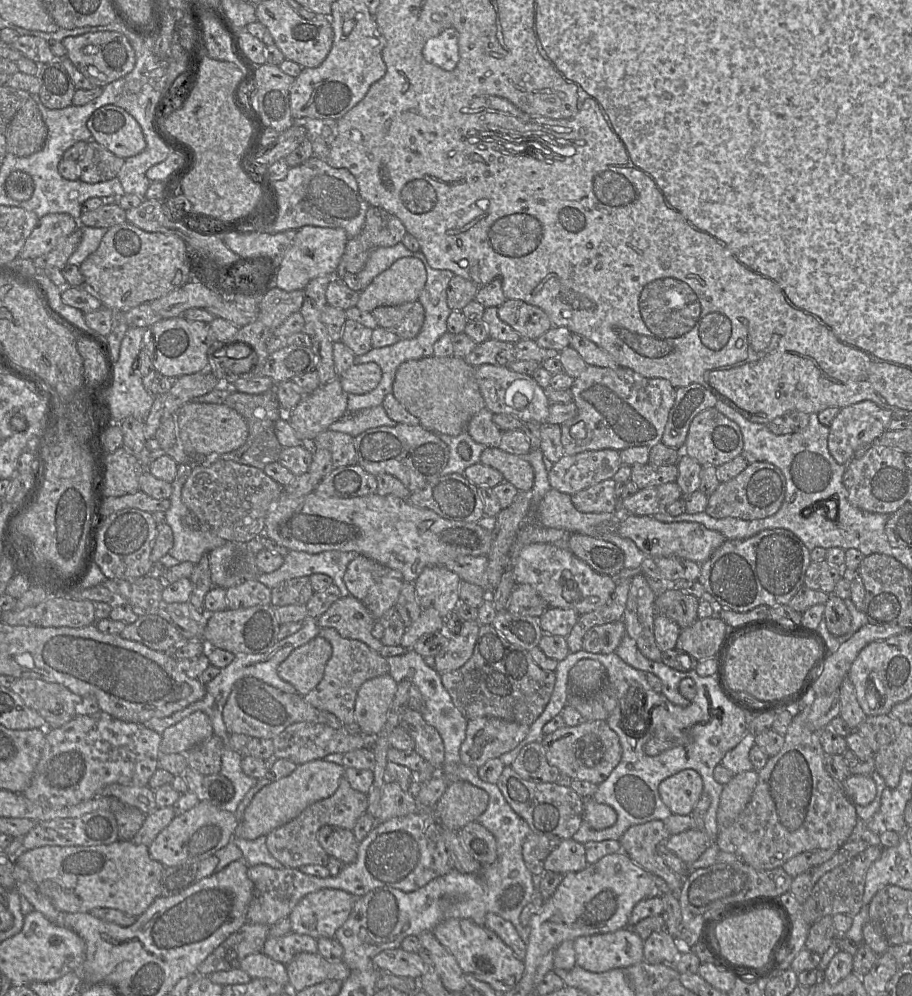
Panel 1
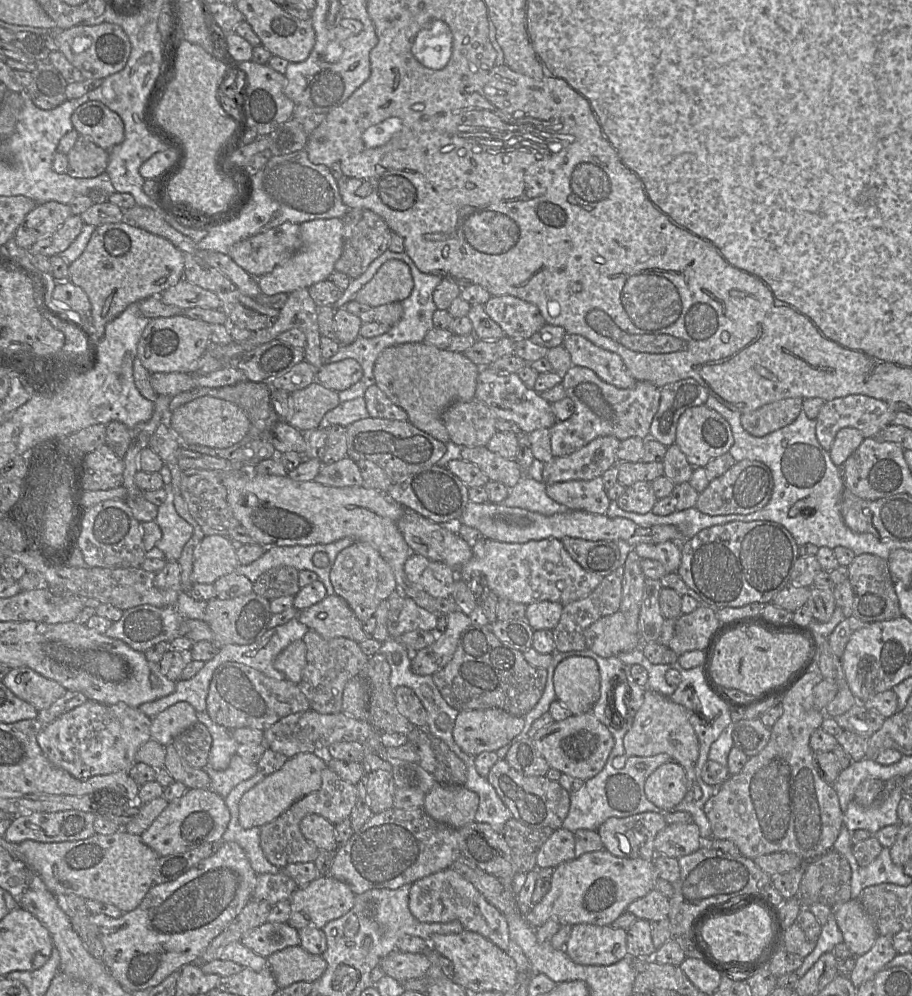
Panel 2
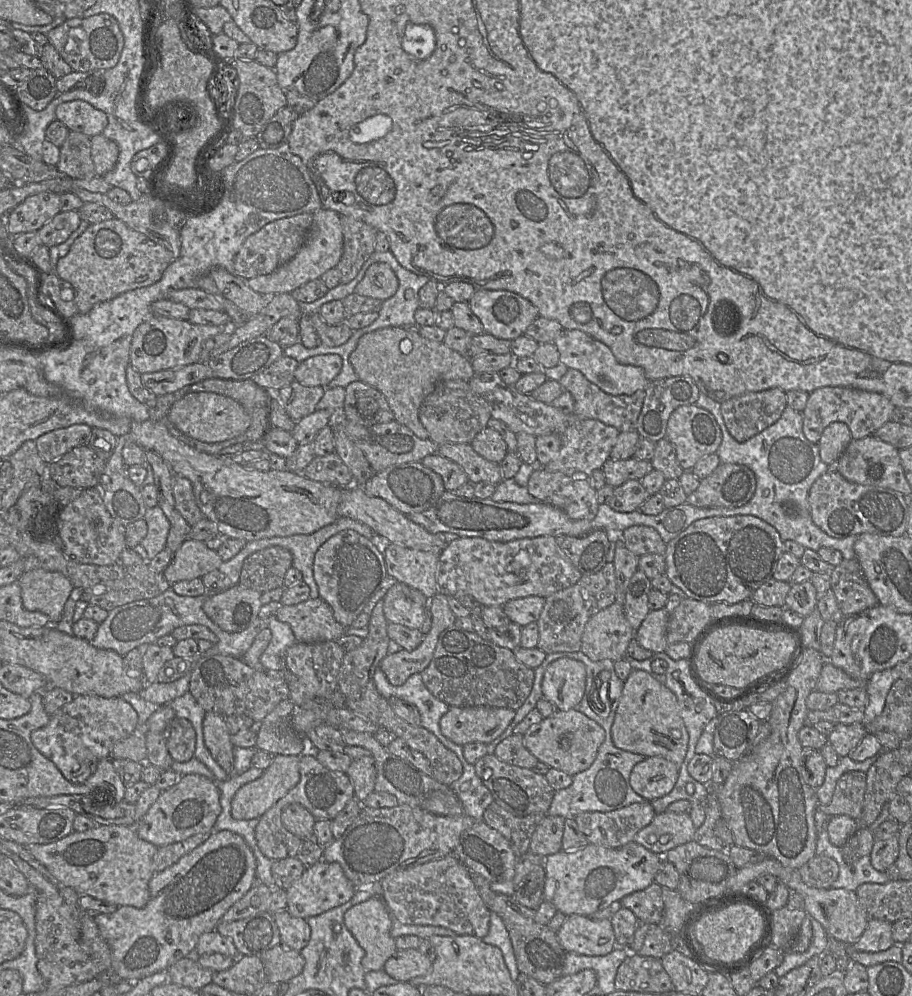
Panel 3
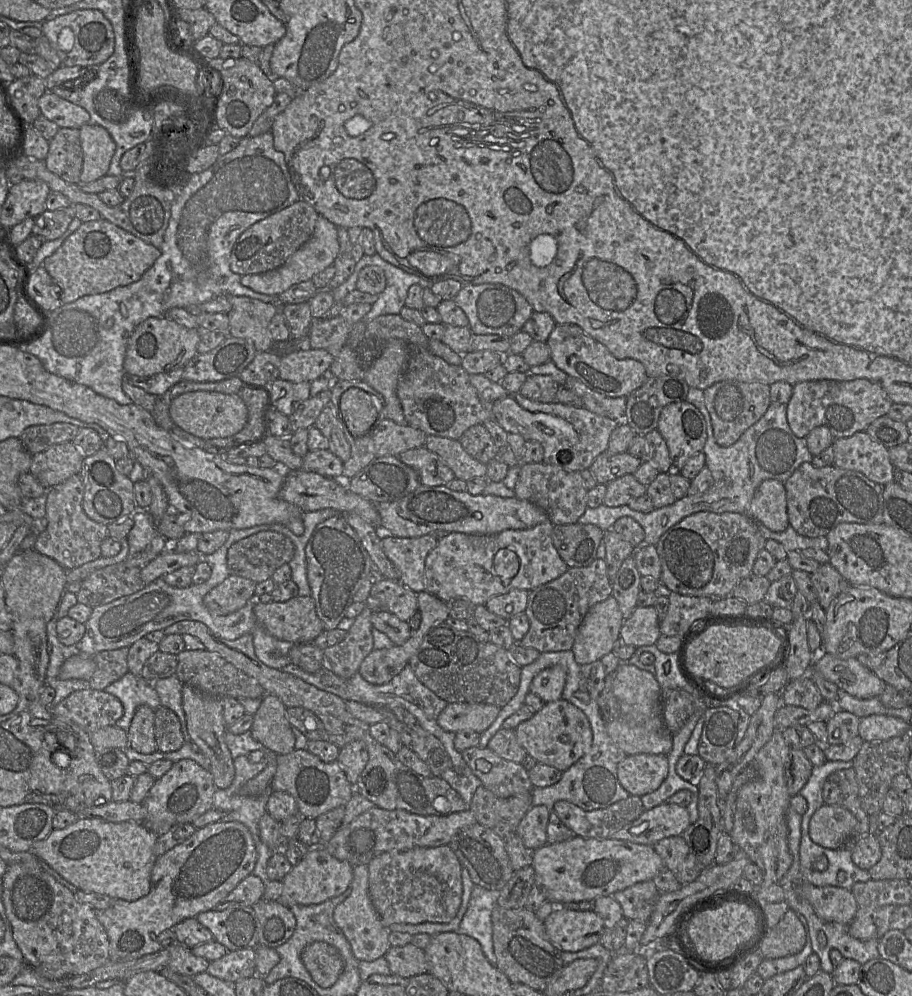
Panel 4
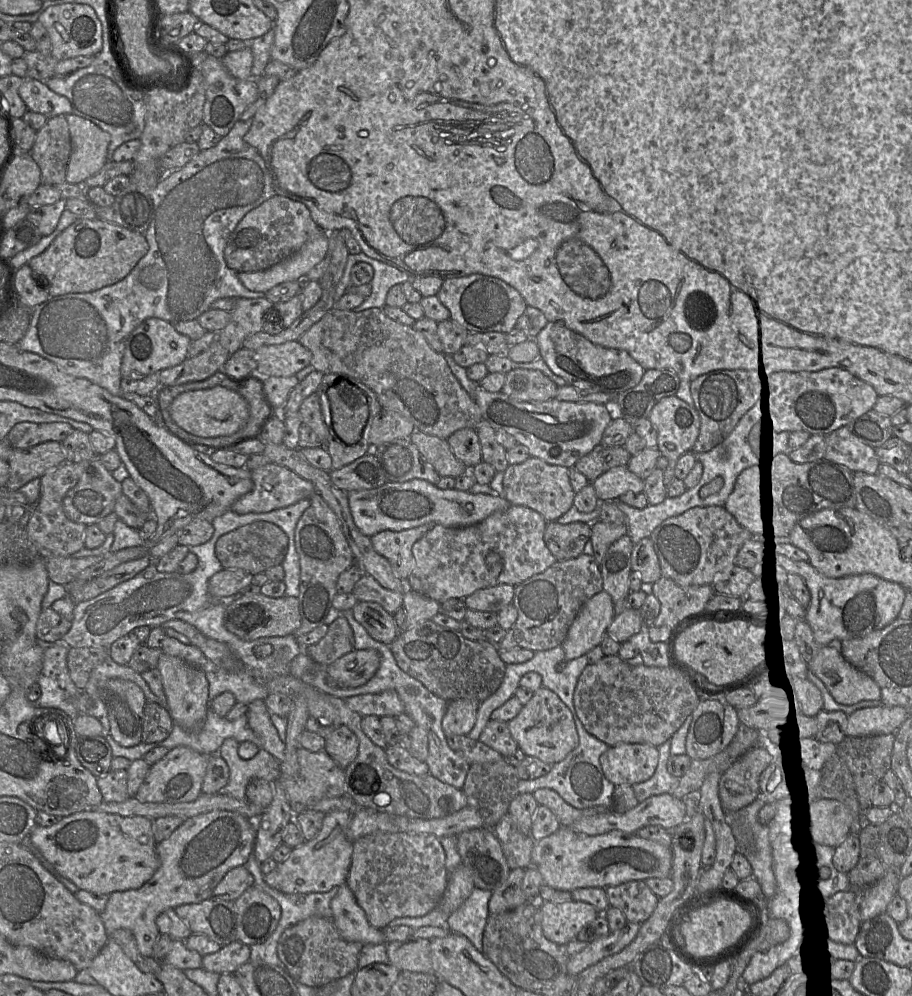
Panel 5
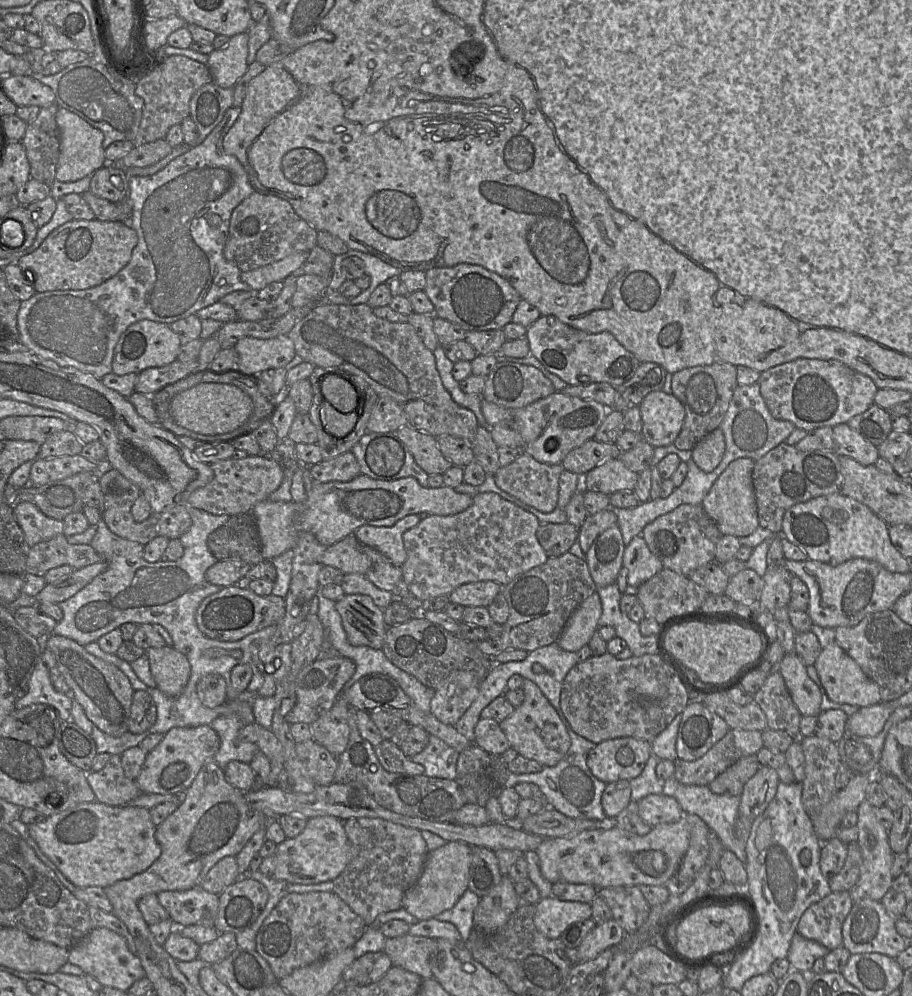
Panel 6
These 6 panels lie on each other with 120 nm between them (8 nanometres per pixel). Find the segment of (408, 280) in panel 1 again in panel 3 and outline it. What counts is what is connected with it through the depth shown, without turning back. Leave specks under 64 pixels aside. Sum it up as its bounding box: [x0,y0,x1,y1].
[354,263,399,301]

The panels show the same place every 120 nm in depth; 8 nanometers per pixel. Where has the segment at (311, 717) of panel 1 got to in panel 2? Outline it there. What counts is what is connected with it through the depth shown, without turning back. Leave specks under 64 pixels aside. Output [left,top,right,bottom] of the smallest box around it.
[207,661,310,731]

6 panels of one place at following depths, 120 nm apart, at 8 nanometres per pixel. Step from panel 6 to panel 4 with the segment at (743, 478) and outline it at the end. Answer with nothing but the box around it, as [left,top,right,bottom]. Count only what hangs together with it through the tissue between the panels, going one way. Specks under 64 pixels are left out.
[748,479,789,531]

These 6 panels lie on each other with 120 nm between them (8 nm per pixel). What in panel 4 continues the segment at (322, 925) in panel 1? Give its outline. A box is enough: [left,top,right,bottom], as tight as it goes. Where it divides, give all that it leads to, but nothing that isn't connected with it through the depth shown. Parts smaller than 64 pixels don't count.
[279,845,353,908]

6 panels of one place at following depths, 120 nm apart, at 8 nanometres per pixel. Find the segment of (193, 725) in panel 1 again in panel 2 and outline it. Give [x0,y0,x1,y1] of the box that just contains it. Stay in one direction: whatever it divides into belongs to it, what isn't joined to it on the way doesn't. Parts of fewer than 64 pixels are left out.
[151,702,198,746]

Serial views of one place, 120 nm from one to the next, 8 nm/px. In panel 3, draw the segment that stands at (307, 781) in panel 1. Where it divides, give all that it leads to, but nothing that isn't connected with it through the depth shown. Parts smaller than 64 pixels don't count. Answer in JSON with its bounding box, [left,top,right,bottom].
[231,755,300,819]

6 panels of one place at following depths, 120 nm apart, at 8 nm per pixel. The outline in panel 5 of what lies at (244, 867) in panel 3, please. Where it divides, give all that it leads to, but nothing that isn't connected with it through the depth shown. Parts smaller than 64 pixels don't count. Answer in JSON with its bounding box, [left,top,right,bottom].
[100,810,256,957]

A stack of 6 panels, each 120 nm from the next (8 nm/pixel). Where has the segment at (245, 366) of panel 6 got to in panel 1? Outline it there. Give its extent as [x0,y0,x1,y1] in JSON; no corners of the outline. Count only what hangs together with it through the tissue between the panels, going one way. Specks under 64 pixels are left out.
[338,363,382,394]

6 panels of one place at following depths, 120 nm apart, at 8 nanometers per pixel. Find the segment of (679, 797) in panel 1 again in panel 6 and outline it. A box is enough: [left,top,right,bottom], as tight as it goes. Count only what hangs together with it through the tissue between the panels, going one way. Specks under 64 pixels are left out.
[587,737,652,783]

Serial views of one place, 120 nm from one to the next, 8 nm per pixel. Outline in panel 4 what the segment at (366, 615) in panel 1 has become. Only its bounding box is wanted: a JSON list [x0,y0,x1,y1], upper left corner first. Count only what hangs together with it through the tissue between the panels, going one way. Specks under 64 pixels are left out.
[253,596,325,644]

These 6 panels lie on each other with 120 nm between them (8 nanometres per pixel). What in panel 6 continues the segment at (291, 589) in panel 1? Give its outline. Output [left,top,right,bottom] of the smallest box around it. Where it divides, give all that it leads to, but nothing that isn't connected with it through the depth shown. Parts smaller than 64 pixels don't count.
[207,513,265,566]

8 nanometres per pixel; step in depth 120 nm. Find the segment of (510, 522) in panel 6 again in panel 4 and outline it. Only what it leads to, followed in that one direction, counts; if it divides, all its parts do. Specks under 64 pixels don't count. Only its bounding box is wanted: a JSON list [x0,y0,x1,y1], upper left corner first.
[425,519,569,605]

